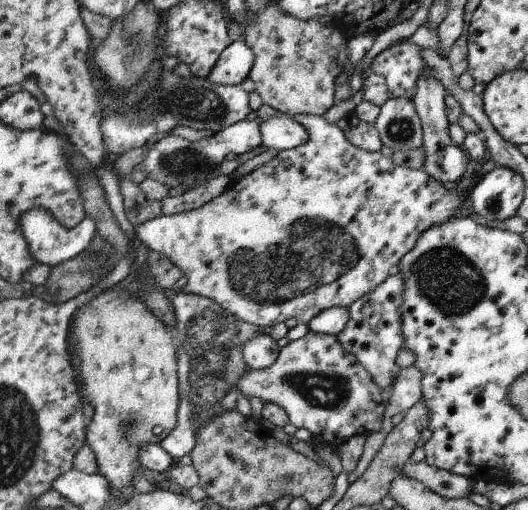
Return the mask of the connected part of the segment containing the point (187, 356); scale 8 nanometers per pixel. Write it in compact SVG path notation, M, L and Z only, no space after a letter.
M177 294L171 300L175 308L177 327L176 351L179 352L180 407L179 425L159 445L172 460L179 462L185 455L199 448L198 434L203 427L220 413L235 409L240 395L240 379L247 370L243 348L258 333L266 333L274 339L284 338L289 331L284 323L274 327L260 327L236 319L226 309L208 297L197 294Z

